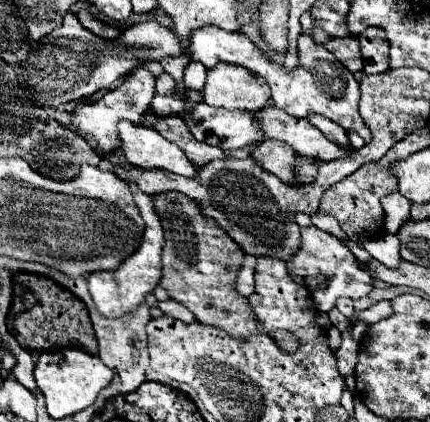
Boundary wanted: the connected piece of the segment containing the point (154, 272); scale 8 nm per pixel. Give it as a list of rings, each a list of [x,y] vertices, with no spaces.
[[[129,181],[129,189],[135,197],[135,203],[141,211],[141,217],[145,219],[143,241],[141,241],[139,249],[133,255],[129,255],[127,259],[123,259],[117,269],[113,269],[113,271],[95,271],[87,277],[89,279],[89,291],[91,291],[91,297],[97,305],[97,311],[105,317],[123,317],[125,313],[131,313],[133,309],[137,309],[137,305],[141,305],[145,301],[145,295],[151,293],[161,281],[163,229],[161,229],[161,223],[159,223],[159,215],[155,213],[155,207],[153,207],[153,197],[141,193],[139,187],[133,181]]]

